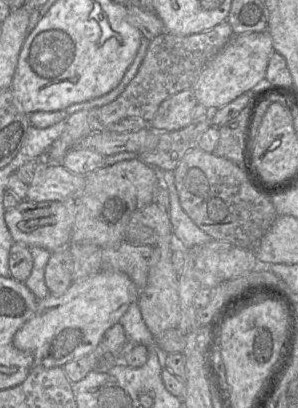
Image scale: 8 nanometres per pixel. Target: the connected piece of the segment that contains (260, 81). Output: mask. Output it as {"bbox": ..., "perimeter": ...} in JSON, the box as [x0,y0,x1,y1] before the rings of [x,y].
{"bbox":[192,33,275,108],"perimeter":[[[245,33],[235,35],[213,57],[201,72],[192,88],[198,102],[206,108],[221,108],[239,96],[267,86],[266,70],[270,57],[275,52],[271,35],[262,33]]]}

